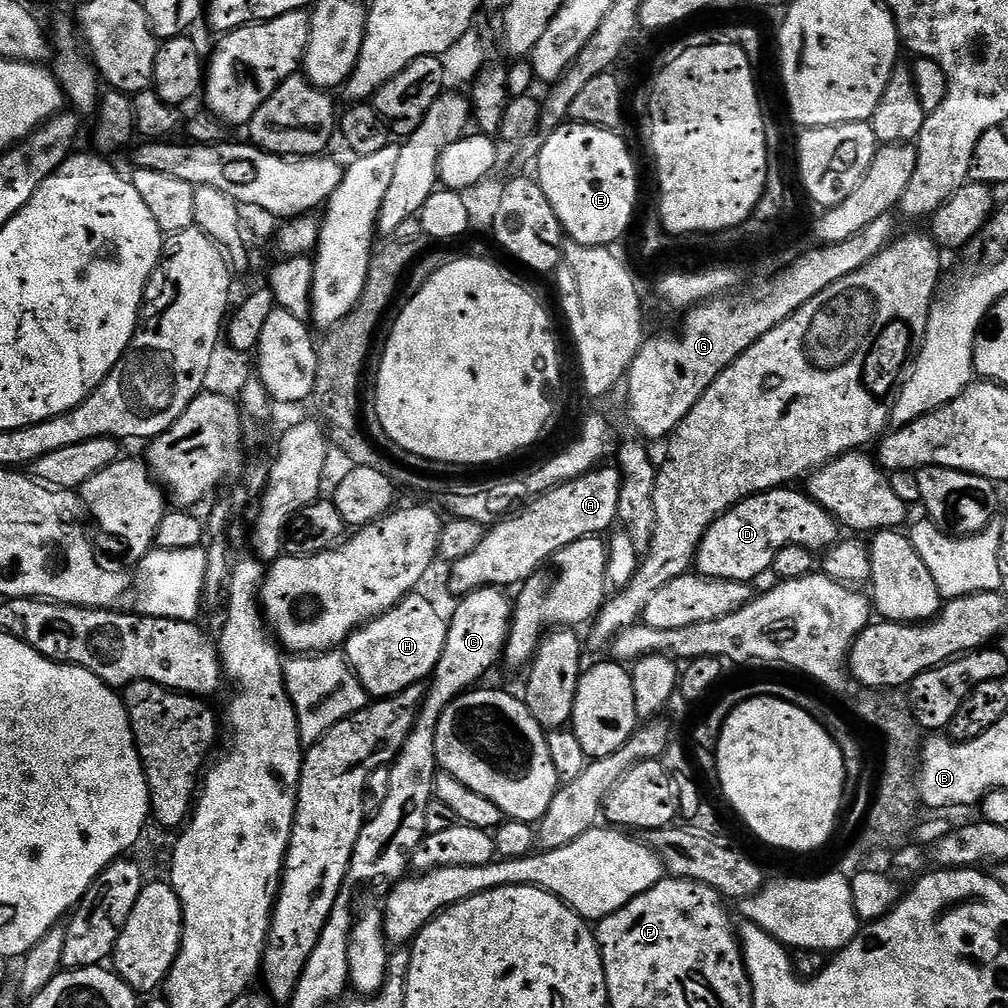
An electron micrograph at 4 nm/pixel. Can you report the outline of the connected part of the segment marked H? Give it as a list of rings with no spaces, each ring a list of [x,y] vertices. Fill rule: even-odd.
[[[421,594],[407,596],[388,612],[357,628],[343,645],[346,657],[369,697],[397,696],[410,686],[427,681],[442,658],[449,621]]]

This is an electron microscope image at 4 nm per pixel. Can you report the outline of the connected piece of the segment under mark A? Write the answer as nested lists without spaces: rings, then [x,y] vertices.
[[[600,466],[586,473],[584,476],[574,478],[570,482],[551,488],[548,492],[535,497],[534,502],[529,503],[519,514],[509,516],[491,525],[485,531],[482,542],[466,558],[458,558],[447,569],[448,588],[456,595],[456,598],[468,596],[479,588],[502,588],[507,589],[508,584],[523,585],[525,580],[530,579],[536,572],[541,571],[551,561],[554,553],[578,542],[587,536],[600,536],[613,523],[618,520],[618,500],[622,490],[622,478],[619,467]]]

